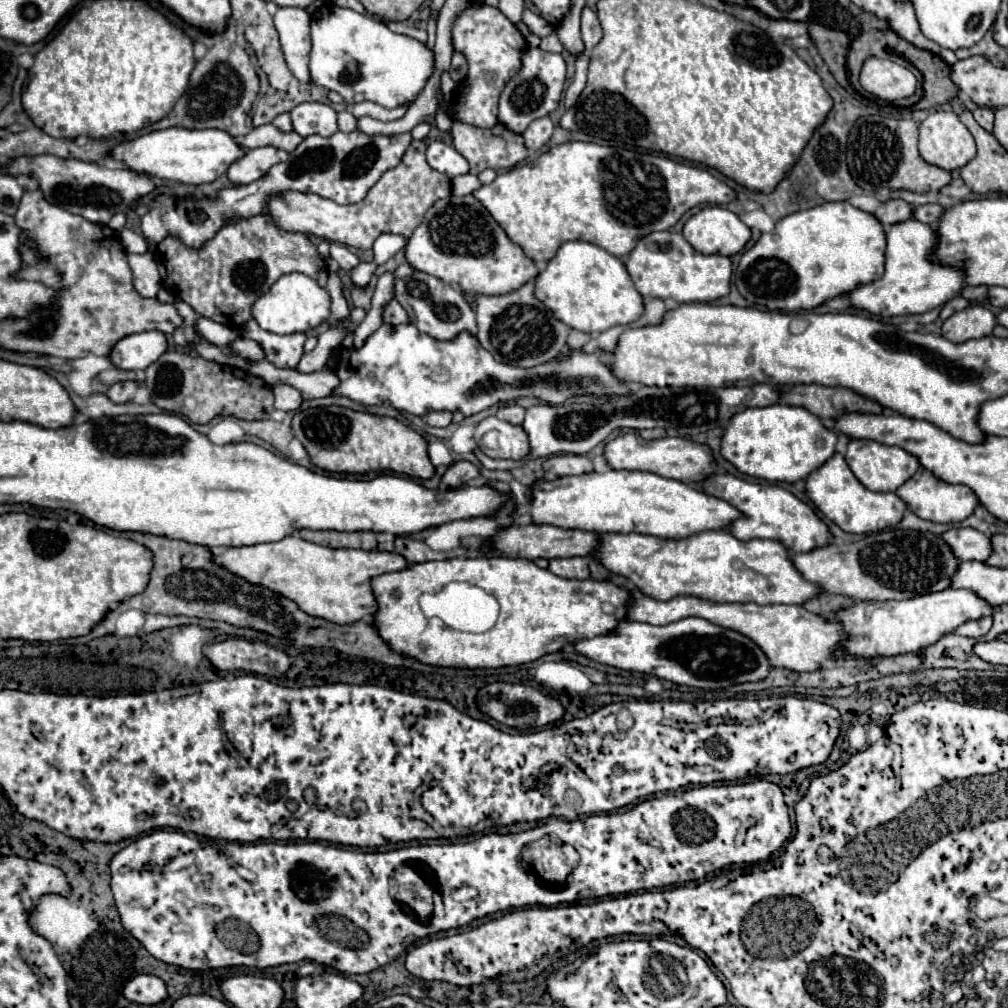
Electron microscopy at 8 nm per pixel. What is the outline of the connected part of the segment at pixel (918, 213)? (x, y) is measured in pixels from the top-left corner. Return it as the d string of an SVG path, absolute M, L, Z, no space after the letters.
M923 204L923 206L917 206L913 210L913 218L919 220L919 222L923 222L923 224L935 226L935 222L941 216L941 212L943 212L943 206L939 206L939 204Z

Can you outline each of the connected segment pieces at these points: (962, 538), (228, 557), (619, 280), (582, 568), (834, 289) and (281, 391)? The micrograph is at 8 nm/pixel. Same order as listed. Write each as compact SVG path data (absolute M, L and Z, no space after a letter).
M953 528L943 534L947 544L955 548L959 560L981 560L985 562L993 554L991 538L975 528Z
M293 536L269 544L217 550L215 564L223 564L223 568L253 584L263 584L275 592L281 592L283 596L295 600L307 614L335 624L353 624L365 614L375 616L379 604L375 600L371 580L387 572L409 568L407 558L395 552L327 548Z
M565 242L535 278L535 298L569 328L597 334L617 324L631 324L643 314L643 298L635 290L621 258L589 242Z
M555 558L549 570L563 578L589 578L589 558Z
M827 202L817 208L793 212L775 224L775 232L765 232L747 248L735 268L733 282L749 306L767 310L811 310L829 298L841 296L859 284L867 284L883 276L885 264L885 232L875 216L847 204Z
M279 384L279 388L273 388L275 394L275 408L283 410L283 412L293 412L299 410L299 406L303 404L303 396L297 388L291 388L287 384Z

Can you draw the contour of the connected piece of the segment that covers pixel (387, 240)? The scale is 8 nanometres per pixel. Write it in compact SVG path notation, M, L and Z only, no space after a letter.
M383 234L373 242L373 254L375 254L375 266L387 262L395 252L399 252L405 246L405 238L403 236L391 236L391 234Z

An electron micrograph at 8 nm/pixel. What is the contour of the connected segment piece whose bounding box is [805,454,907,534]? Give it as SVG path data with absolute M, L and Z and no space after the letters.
M835 454L829 458L819 470L811 472L805 482L807 496L811 502L831 520L835 522L843 532L849 534L867 534L867 532L877 532L885 530L889 526L895 526L901 518L907 506L895 492L871 492L867 490L849 470L845 458L841 454Z

